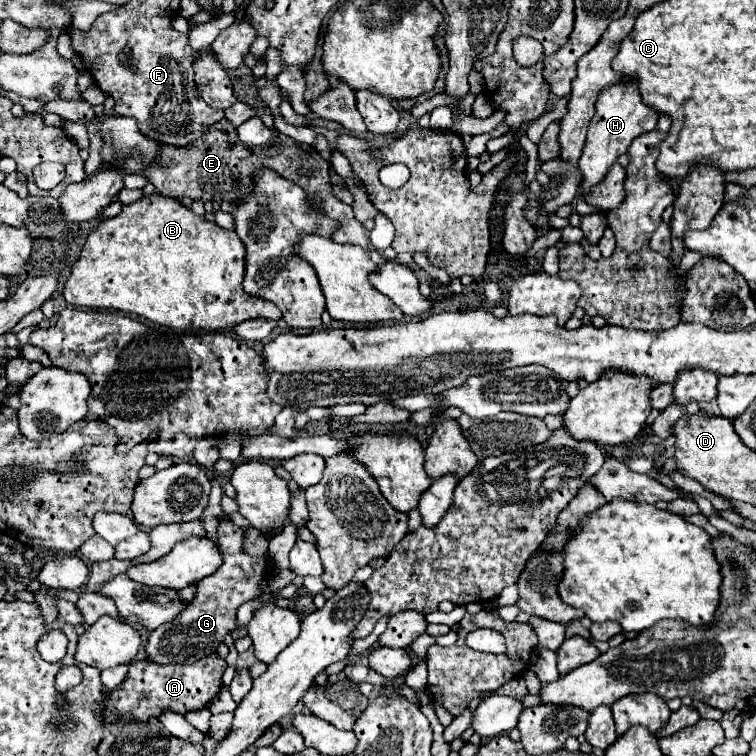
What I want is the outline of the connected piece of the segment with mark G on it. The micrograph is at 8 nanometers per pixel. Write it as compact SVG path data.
M222 520L218 524L218 544L224 554L224 562L218 568L218 572L206 576L198 584L198 592L190 606L178 616L178 620L164 624L162 628L156 628L148 640L146 652L148 658L162 664L192 664L194 660L200 660L202 656L208 656L210 652L216 652L218 644L224 640L228 632L234 630L236 618L230 618L236 614L238 606L256 598L260 594L258 582L268 574L268 558L252 558L242 552L242 528L236 526L232 520Z

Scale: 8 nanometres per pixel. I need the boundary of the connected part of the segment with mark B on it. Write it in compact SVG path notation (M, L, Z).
M152 194L134 204L122 206L118 216L102 220L90 232L82 254L74 262L72 274L66 280L64 298L72 306L114 308L178 330L226 330L258 316L278 320L282 314L276 304L244 292L244 256L246 248L234 230L224 230L216 222L196 216L174 198Z

